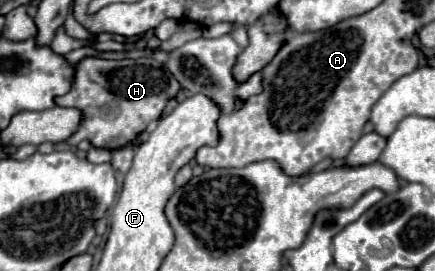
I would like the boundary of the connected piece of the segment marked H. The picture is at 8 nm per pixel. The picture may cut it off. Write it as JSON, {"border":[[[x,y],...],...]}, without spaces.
{"border":[[[84,57],[74,67],[72,87],[66,95],[56,97],[56,105],[74,107],[82,111],[80,127],[66,139],[76,147],[82,139],[88,139],[98,149],[120,149],[130,145],[148,123],[158,119],[168,99],[174,99],[180,85],[166,69],[166,65],[140,57],[140,59],[100,59]]]}

